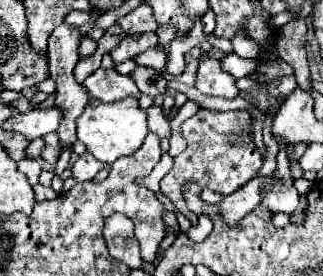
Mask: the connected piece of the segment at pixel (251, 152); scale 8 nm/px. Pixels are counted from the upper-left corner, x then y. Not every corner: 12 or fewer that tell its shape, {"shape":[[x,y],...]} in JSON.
{"shape":[[200,109],[182,123],[188,147],[160,191],[188,217],[194,181],[230,195],[256,177],[262,155],[246,111]]}

